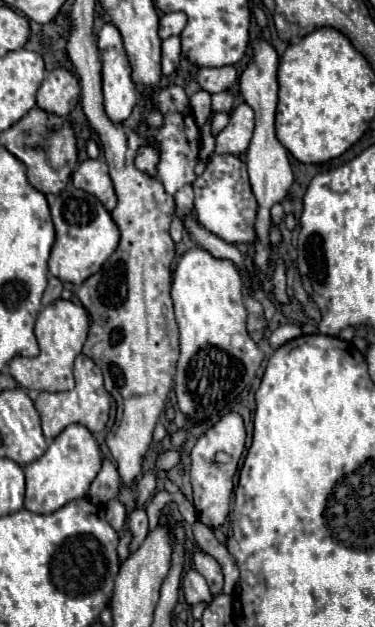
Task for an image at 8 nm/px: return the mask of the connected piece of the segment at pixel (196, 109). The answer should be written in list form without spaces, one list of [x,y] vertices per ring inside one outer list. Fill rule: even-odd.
[[[198,91],[190,97],[190,105],[192,105],[192,113],[196,115],[196,123],[202,127],[204,121],[212,115],[212,107],[210,107],[210,99],[206,91]]]

